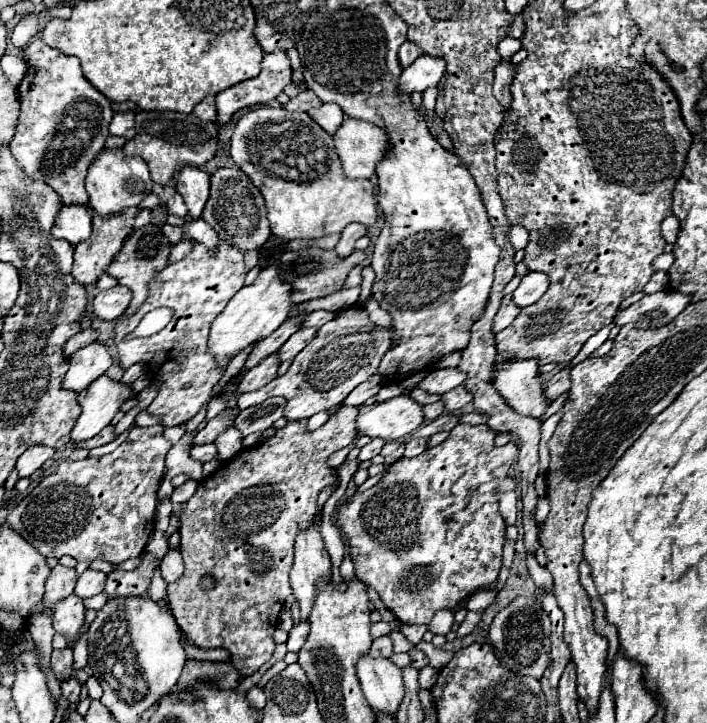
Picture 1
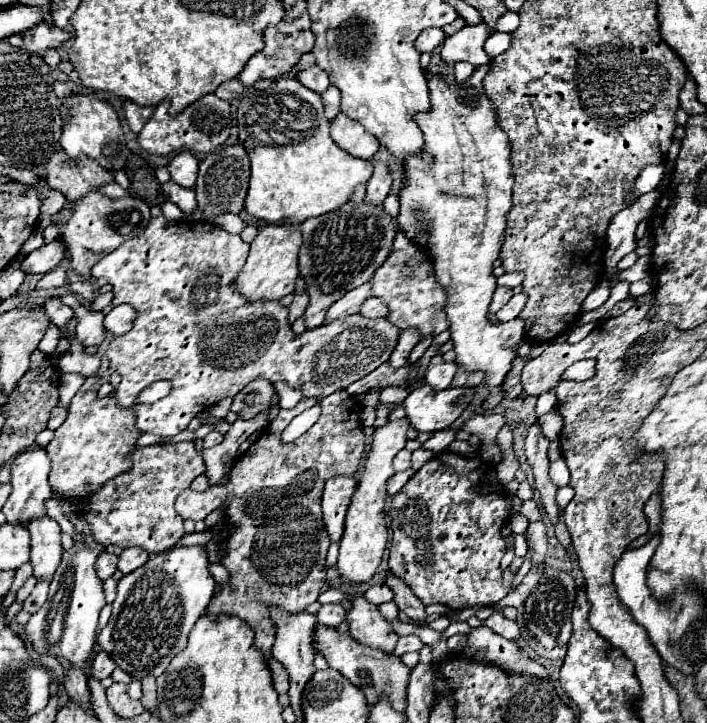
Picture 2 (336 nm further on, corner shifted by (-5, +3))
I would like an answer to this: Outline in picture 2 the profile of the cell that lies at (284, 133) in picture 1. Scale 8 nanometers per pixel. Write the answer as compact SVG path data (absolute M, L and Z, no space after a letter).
M292 76L276 78L272 86L264 92L246 90L238 104L236 120L238 120L240 144L248 152L252 166L250 188L246 196L246 212L260 220L266 220L270 224L272 222L302 224L302 220L334 212L334 208L340 208L342 204L346 204L346 200L350 200L356 186L366 184L372 176L374 170L372 162L346 154L330 138L330 122L324 116L320 94L310 92Z

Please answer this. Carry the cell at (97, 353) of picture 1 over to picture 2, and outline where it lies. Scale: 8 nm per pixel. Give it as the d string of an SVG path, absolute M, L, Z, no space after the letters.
M66 293L60 297L64 305L74 309L76 320L76 340L82 346L100 346L106 338L106 328L104 328L104 314L102 312L94 312L84 308L73 294Z

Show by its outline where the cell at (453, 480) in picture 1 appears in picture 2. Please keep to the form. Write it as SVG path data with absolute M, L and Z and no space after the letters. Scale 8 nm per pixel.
M444 450L426 462L406 482L406 486L392 496L392 508L388 512L388 528L392 532L388 572L400 580L406 580L414 596L418 596L424 606L444 604L452 610L490 606L502 600L512 584L514 574L500 570L500 558L506 552L502 528L512 514L512 504L510 494L502 486L490 492L484 490L482 478L486 480L490 472L492 466L482 458L466 458Z

